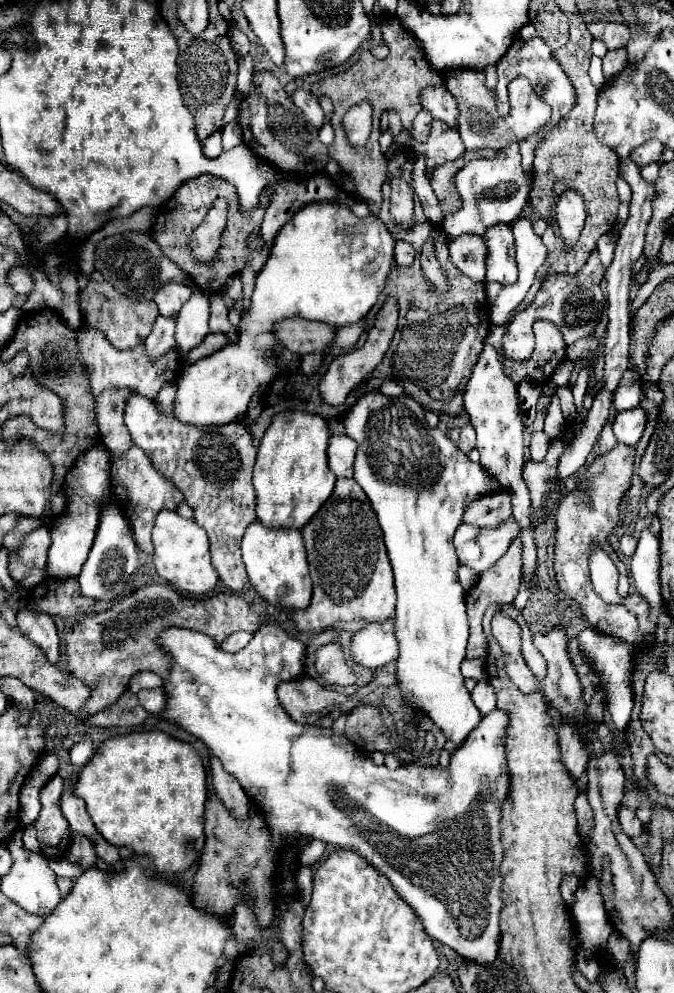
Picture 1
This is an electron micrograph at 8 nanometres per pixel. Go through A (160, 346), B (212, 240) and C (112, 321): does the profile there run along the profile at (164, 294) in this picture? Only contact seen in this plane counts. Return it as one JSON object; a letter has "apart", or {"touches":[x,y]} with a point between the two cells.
{"A":{"touches":[167,315]},"B":"apart","C":{"touches":[156,305]}}

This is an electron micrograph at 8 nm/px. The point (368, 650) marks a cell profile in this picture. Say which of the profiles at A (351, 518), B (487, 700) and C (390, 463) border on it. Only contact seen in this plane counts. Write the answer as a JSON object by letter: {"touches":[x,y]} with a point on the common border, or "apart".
{"A":{"touches":[378,621]},"B":"apart","C":{"touches":[396,638]}}

